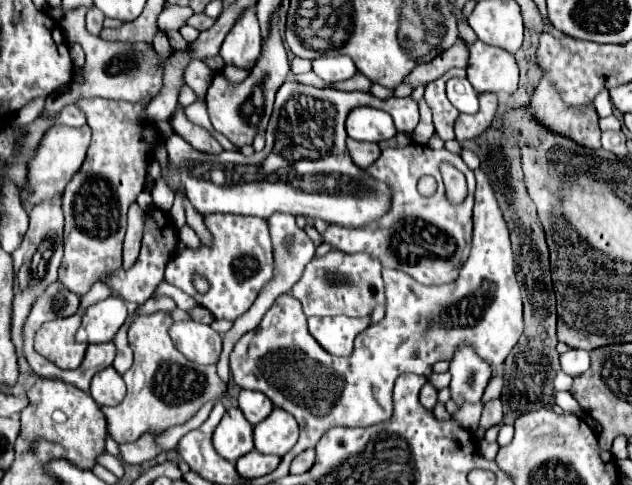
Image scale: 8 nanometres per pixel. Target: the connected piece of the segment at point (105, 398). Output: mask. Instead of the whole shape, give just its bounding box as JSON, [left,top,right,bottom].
[90,367,126,407]

